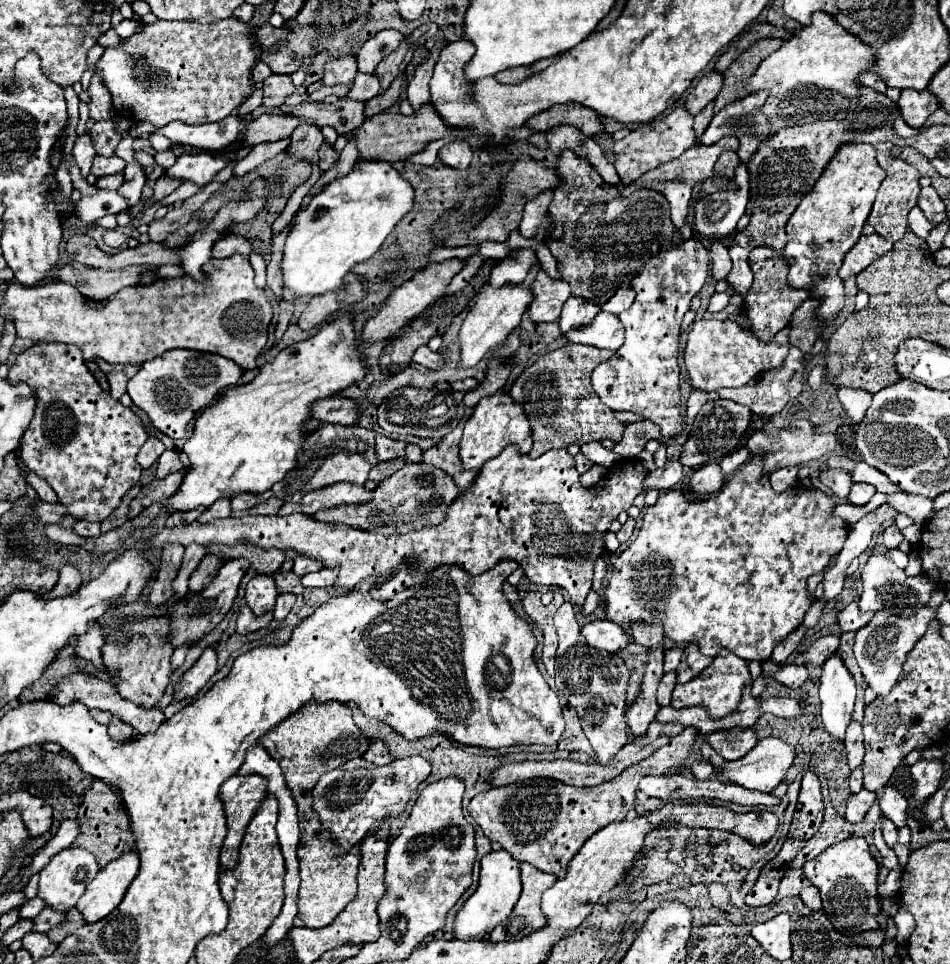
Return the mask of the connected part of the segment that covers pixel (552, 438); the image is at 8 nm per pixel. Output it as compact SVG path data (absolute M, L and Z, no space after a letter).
M567 343L565 347L543 355L517 377L509 393L525 407L533 427L535 443L529 457L541 457L549 449L567 449L569 445L585 445L589 441L621 441L627 423L619 421L615 411L607 409L591 389L593 369L613 355L613 351Z

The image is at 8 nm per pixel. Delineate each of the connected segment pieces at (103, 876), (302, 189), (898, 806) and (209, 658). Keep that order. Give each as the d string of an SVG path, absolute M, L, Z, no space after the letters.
M135 851L123 853L123 857L103 867L95 879L87 885L85 895L77 901L77 911L87 923L97 923L107 917L123 899L127 887L135 879L139 869L139 855Z
M315 160L311 163L311 169L312 170L310 178L293 192L293 194L288 200L287 205L280 213L276 221L273 223L272 225L273 236L277 235L277 233L280 233L291 221L294 214L299 209L303 201L303 197L305 197L307 191L309 191L309 189L318 181L319 177L321 176L322 172L319 169L318 160Z
M885 787L883 795L879 799L879 807L883 811L883 815L893 821L897 827L905 827L907 825L907 799L893 787Z
M205 649L199 661L189 671L185 671L183 677L177 681L173 697L177 701L195 697L207 685L207 681L215 675L215 671L217 671L217 653L215 649Z

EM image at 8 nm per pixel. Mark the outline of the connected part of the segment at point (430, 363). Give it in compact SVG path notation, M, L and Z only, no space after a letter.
M419 347L419 349L415 351L415 355L413 355L413 361L425 365L427 369L441 368L444 363L442 356L439 355L439 353L429 351L429 347Z

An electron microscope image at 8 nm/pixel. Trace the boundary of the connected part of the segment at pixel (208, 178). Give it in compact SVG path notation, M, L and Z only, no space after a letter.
M197 153L197 155L181 155L177 157L177 163L165 171L169 179L179 179L181 183L191 181L199 187L213 181L213 177L225 169L231 163L231 159L223 155L213 153Z

